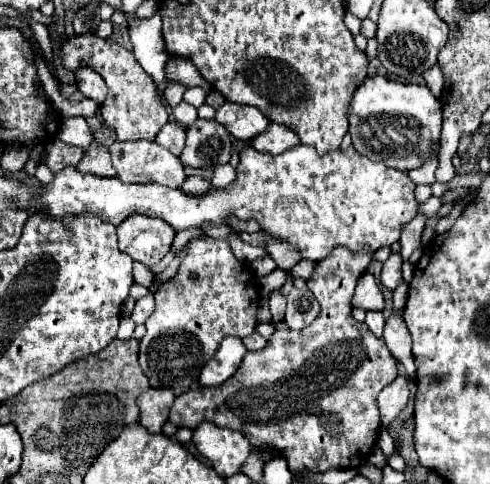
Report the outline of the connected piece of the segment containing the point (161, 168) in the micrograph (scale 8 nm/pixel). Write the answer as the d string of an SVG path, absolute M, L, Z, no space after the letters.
M150 140L114 142L110 146L110 154L112 154L114 170L124 184L150 184L150 182L154 182L154 184L162 184L162 186L170 186L170 188L180 188L182 182L186 180L182 162L166 148L160 148L156 142L150 142Z

